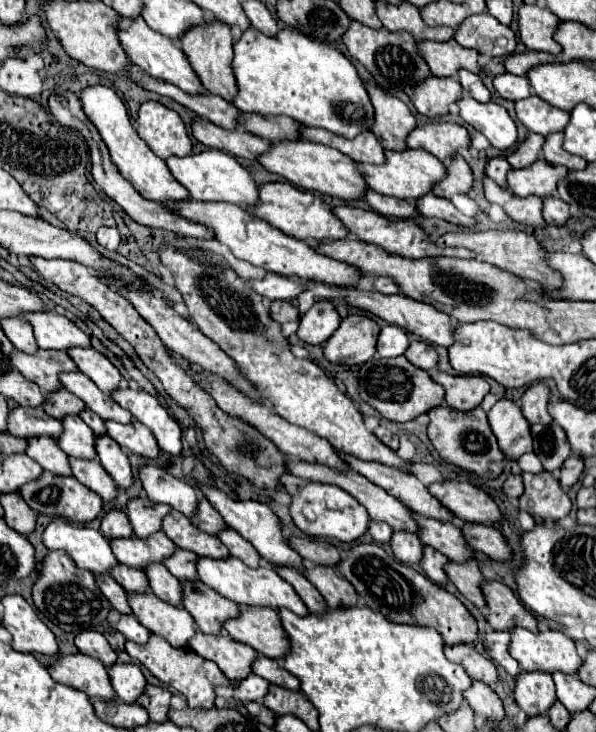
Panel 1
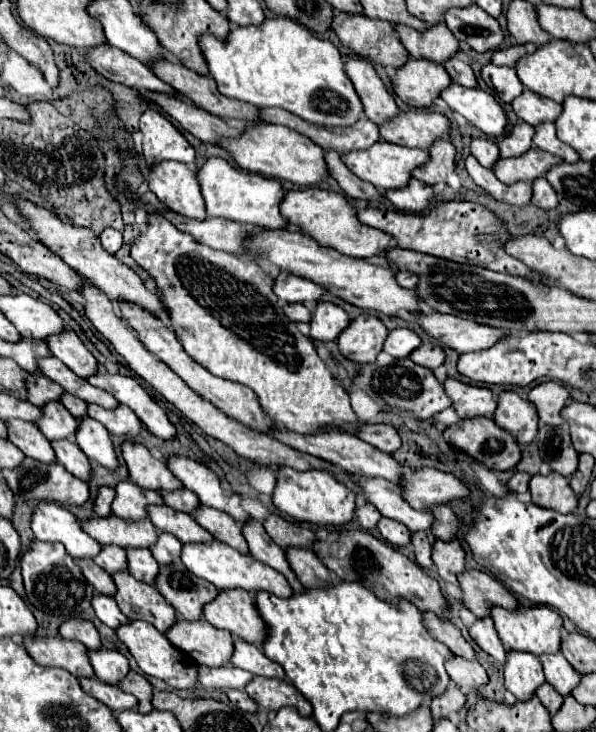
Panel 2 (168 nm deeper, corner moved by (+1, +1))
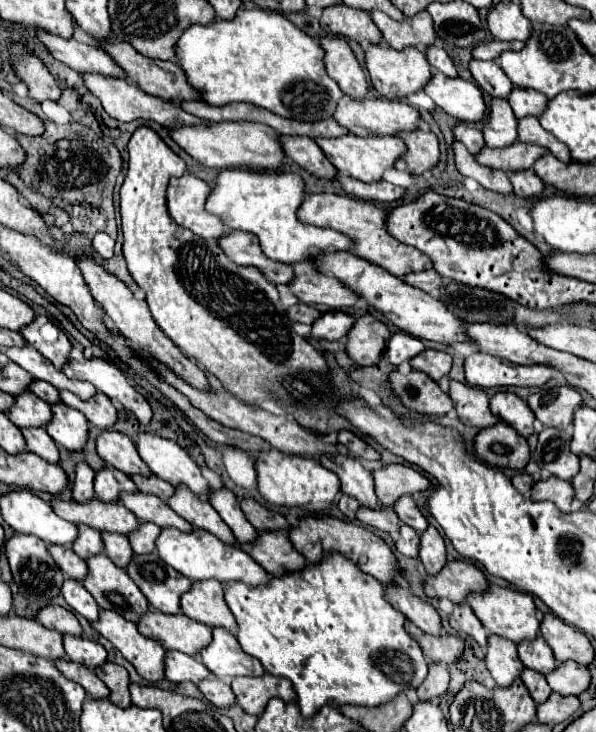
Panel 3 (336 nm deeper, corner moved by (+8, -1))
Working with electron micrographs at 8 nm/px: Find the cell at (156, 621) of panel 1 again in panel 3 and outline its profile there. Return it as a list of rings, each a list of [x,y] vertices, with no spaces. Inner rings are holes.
[[[94,555],[86,563],[90,573],[82,585],[102,609],[116,611],[132,623],[138,623],[140,617],[150,611],[148,599],[140,593],[128,573],[116,567],[106,555]]]

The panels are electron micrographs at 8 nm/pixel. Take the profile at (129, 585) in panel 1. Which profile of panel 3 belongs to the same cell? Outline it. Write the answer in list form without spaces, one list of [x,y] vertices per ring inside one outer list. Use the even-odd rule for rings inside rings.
[[[78,525],[78,539],[74,541],[72,549],[82,557],[88,559],[96,553],[104,553],[104,541],[100,541],[100,531],[90,529],[86,525]]]

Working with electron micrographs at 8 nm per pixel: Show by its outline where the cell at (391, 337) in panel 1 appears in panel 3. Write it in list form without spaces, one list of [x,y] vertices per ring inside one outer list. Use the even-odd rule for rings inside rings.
[[[402,331],[394,333],[386,345],[386,357],[392,365],[400,365],[404,361],[410,361],[420,351],[424,351],[424,343],[418,337],[412,337]]]

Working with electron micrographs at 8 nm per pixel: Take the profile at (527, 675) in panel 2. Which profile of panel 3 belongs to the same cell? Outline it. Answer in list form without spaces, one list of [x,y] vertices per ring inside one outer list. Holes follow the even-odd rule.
[[[494,635],[488,637],[486,667],[498,687],[512,685],[512,681],[516,681],[524,671],[524,663],[518,657],[518,647],[512,645],[512,641],[504,641],[502,637]]]

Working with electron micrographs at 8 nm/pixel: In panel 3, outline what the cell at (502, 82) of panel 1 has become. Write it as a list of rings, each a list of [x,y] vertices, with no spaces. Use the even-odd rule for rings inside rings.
[[[472,59],[470,71],[472,71],[472,77],[476,79],[478,87],[484,89],[486,93],[490,93],[492,97],[506,99],[508,93],[512,93],[514,85],[512,85],[512,81],[506,77],[506,73],[500,69],[500,65],[496,61]]]

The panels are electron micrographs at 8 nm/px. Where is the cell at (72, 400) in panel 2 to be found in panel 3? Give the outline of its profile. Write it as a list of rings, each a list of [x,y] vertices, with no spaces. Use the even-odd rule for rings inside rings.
[[[36,379],[36,381],[32,383],[30,391],[36,393],[40,399],[44,399],[44,401],[50,403],[50,405],[60,403],[60,393],[58,393],[50,383],[46,383],[46,381],[38,381],[38,379]]]

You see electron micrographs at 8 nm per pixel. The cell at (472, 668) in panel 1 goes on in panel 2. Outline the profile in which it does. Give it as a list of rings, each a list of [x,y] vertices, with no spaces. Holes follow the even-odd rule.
[[[423,613],[423,625],[435,639],[447,645],[455,655],[463,659],[477,659],[477,653],[473,651],[473,647],[463,639],[461,631],[449,619],[443,619],[435,613]]]

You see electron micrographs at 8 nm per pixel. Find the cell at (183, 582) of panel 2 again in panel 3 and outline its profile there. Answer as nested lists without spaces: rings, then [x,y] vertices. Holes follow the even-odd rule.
[[[158,553],[136,555],[126,573],[140,587],[154,609],[170,615],[180,613],[180,597],[192,581],[166,565]]]

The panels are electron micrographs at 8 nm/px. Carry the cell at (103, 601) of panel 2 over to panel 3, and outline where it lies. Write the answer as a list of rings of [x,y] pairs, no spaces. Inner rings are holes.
[[[64,581],[62,585],[62,595],[66,599],[66,603],[76,611],[80,613],[82,617],[86,617],[88,621],[96,621],[98,615],[100,615],[100,607],[96,605],[96,601],[92,601],[92,595],[84,589],[84,585],[80,585],[78,581]]]

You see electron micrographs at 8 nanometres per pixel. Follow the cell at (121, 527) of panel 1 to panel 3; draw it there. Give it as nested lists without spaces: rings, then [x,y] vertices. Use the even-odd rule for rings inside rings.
[[[80,463],[76,467],[76,479],[74,479],[74,501],[88,503],[94,499],[94,471]]]

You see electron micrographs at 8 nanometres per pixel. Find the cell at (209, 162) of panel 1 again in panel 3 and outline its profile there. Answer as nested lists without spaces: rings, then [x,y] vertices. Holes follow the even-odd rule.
[[[224,169],[218,173],[210,197],[208,213],[216,215],[224,227],[250,231],[260,239],[264,255],[282,263],[310,261],[318,251],[348,251],[352,241],[338,231],[304,225],[296,217],[296,209],[304,199],[304,183],[294,173],[258,173],[248,169]]]

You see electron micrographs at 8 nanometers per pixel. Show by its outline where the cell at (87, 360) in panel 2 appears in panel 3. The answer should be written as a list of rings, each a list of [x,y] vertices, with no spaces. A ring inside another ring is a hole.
[[[36,315],[34,323],[20,329],[20,333],[34,349],[38,349],[52,365],[56,365],[56,369],[62,369],[68,363],[72,345],[64,331],[60,331],[46,315]]]

